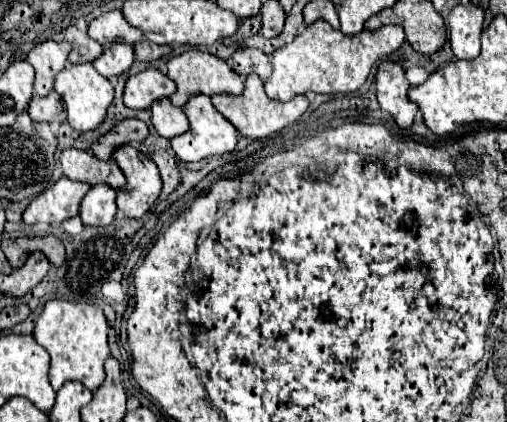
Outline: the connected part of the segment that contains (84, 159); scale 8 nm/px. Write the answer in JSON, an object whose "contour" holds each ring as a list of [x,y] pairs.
{"contour":[[[75,148],[65,150],[61,154],[61,164],[63,164],[63,174],[75,182],[87,182],[91,186],[107,184],[113,190],[121,190],[121,186],[127,184],[115,160],[101,162],[89,150],[75,150]]]}

